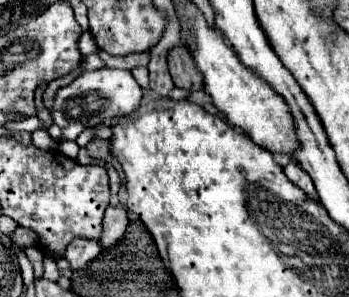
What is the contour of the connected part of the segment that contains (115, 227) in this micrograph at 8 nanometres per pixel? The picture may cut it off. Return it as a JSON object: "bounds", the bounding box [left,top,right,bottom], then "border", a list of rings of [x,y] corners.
{"bounds":[101,204,129,250],"border":[[[117,204],[117,206],[109,206],[105,210],[105,218],[103,218],[103,234],[101,234],[101,250],[105,248],[111,248],[113,244],[117,244],[123,234],[125,234],[125,228],[129,224],[129,218],[127,218],[127,210],[123,204]]]}

